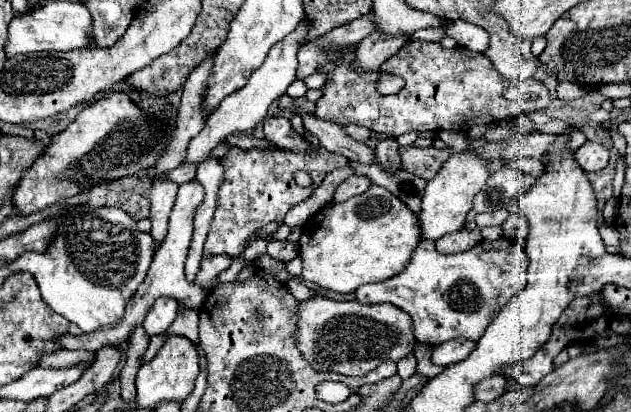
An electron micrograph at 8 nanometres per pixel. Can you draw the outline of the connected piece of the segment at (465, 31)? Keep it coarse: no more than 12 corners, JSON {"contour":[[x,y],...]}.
{"contour":[[465,20],[443,22],[459,46],[483,52],[489,34]]}

